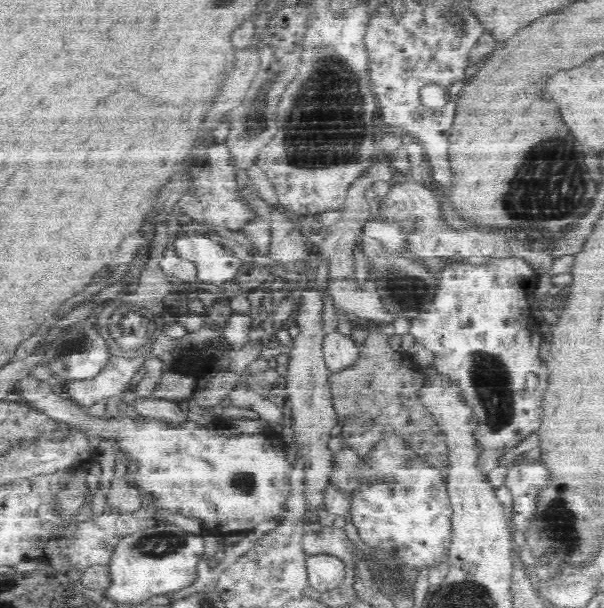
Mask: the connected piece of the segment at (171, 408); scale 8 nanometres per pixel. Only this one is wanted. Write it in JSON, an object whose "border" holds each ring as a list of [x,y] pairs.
{"border":[[[139,399],[134,405],[135,411],[156,423],[169,426],[187,425],[188,411],[179,407],[175,401],[159,399]]]}

